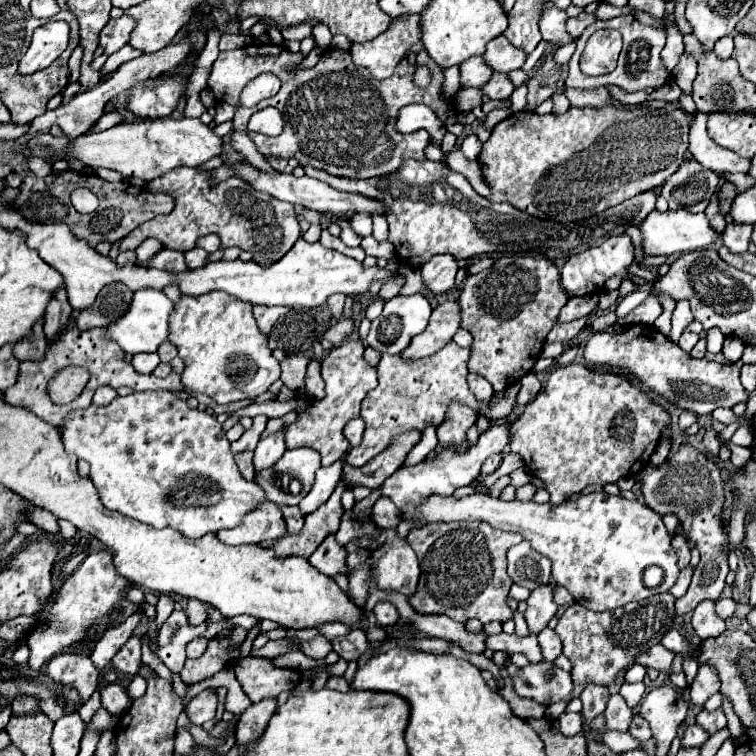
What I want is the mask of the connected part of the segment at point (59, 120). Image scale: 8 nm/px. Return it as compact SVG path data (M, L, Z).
M182 38L178 42L172 42L168 44L168 48L162 48L158 52L148 52L148 54L142 54L140 58L134 58L126 64L122 64L116 72L112 72L110 76L106 76L102 82L98 82L94 88L88 88L88 90L82 90L80 94L76 94L68 104L62 104L58 106L54 112L44 112L42 116L34 118L30 122L30 136L36 136L38 132L46 132L50 130L52 124L58 124L62 128L62 132L68 136L69 140L74 140L76 136L80 134L86 134L90 130L90 126L102 116L104 112L104 106L116 98L118 94L126 92L128 88L132 88L134 84L140 84L144 80L150 80L150 78L158 78L160 74L164 72L170 72L176 68L176 64L180 64L188 54L192 52L192 42L188 38Z

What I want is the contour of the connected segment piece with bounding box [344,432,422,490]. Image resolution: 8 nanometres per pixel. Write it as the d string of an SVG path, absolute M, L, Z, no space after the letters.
M406 432L404 436L392 440L392 444L384 452L380 452L380 456L374 456L372 462L360 468L352 468L350 464L344 462L344 478L348 480L350 486L364 484L376 490L388 476L392 476L404 464L408 452L414 448L414 444L420 442L420 438L422 432Z

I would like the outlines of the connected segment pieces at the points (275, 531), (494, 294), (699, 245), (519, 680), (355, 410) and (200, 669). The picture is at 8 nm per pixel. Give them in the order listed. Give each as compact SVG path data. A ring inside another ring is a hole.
M274 502L260 504L244 516L244 520L232 530L220 530L218 538L224 544L258 544L264 540L280 538L286 534L286 522L280 508Z
M502 256L488 270L482 270L474 276L468 276L460 292L460 324L472 334L470 362L468 370L484 376L496 390L502 394L504 388L516 384L524 374L528 374L536 360L540 358L544 340L552 326L558 320L562 306L568 302L568 294L560 284L560 272L554 262L548 258L534 256Z
M654 210L640 224L640 232L642 232L642 254L644 256L670 256L670 254L686 254L692 250L702 250L722 236L710 228L706 214L702 212L692 214L688 210L676 210L676 212Z
M538 662L520 668L512 676L512 686L518 696L532 698L540 704L566 700L572 692L572 676L552 662Z
M348 340L328 352L328 356L322 360L322 378L326 382L326 394L324 400L314 400L314 404L300 414L298 422L290 424L286 430L286 446L288 448L312 448L320 452L322 466L330 466L336 460L344 456L344 452L350 448L348 440L342 434L342 428L348 420L360 416L360 402L368 394L368 390L376 388L376 368L372 368L364 360L364 346L360 340Z
M234 628L228 636L220 636L220 638L210 640L200 658L196 658L196 660L186 658L186 664L180 672L182 680L186 684L200 682L204 678L214 676L222 668L226 668L228 662L238 660L240 658L240 644L244 642L244 638L246 638L246 630Z

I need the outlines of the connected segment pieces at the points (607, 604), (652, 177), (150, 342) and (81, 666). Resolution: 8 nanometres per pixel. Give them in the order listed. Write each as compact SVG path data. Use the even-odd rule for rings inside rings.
M480 492L466 498L430 496L420 508L406 508L404 518L416 518L424 524L484 520L494 528L522 534L534 550L552 560L552 580L564 586L578 604L594 612L616 610L628 602L668 592L680 574L662 516L640 504L640 500L626 500L606 492L564 500L558 506L550 502L504 502ZM652 564L664 570L664 580L658 588L646 588L642 582L644 570Z
M570 106L564 114L556 116L556 114L546 114L540 116L536 112L516 112L512 116L508 116L506 120L502 120L500 124L494 126L490 140L482 146L482 152L478 154L478 164L482 168L482 176L490 188L490 198L492 202L510 202L512 206L536 216L536 218L544 218L544 220L554 220L554 222L574 222L574 220L582 220L588 216L596 216L640 192L646 192L654 186L664 184L664 180L668 176L672 176L676 172L676 168L684 162L684 154L688 150L688 114L682 112L680 106L672 106L672 108L638 108L638 110L616 110L616 108L576 108Z
M140 288L134 292L132 304L128 306L126 314L106 326L106 338L120 344L120 348L128 354L138 352L156 352L162 342L168 338L168 316L174 310L174 304L162 290L156 288Z
M62 654L50 660L50 664L46 664L48 674L62 682L62 684L72 684L82 700L88 700L92 696L92 692L98 688L98 680L100 680L100 672L94 668L90 658L82 658L76 654Z

